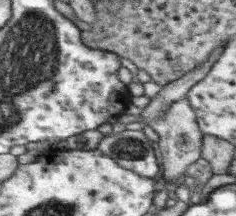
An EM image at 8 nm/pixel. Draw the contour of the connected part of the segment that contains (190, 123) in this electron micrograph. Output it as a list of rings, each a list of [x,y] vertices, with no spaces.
[[[186,98],[175,102],[163,117],[146,120],[146,124],[151,126],[159,136],[160,141],[158,144],[164,158],[165,180],[178,185],[181,181],[188,181],[187,172],[190,164],[196,164],[200,158],[203,158],[204,138],[206,136],[202,132],[196,109],[191,105],[191,100]]]

